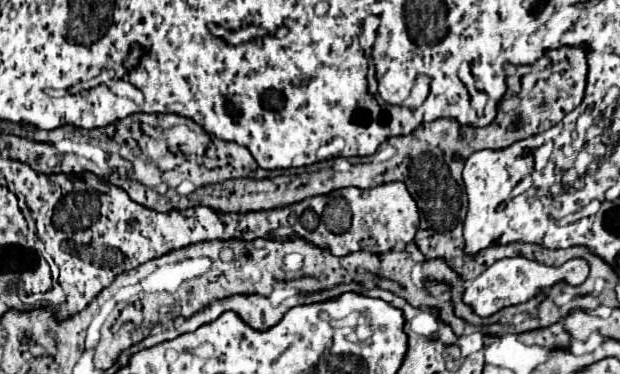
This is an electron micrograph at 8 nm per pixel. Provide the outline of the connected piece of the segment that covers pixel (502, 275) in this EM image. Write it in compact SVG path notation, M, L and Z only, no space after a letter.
M524 256L504 258L504 260L498 260L496 264L492 264L488 270L484 270L474 282L470 282L464 288L462 300L464 300L464 304L468 304L472 308L472 312L476 312L482 318L488 318L506 306L516 306L516 304L532 300L536 294L550 290L554 284L566 282L570 286L578 286L588 278L588 270L590 270L588 264L580 258L568 260L558 268L544 266L544 264L528 260Z

